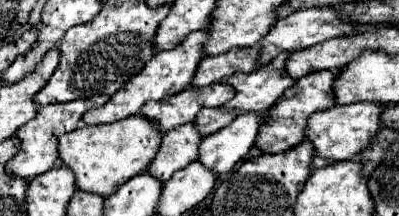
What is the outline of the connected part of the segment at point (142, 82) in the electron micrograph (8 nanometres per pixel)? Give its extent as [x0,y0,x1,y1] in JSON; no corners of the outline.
[83,30,207,126]

